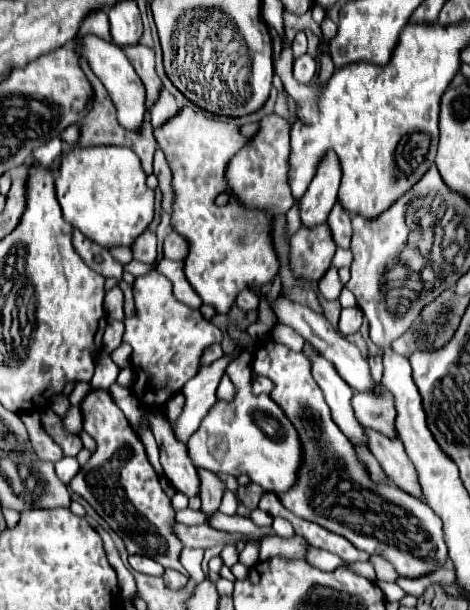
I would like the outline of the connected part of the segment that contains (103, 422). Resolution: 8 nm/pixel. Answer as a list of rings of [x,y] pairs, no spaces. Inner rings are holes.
[[[91,391],[81,403],[81,411],[83,427],[95,439],[97,449],[91,459],[79,469],[79,473],[71,479],[69,487],[93,505],[93,509],[123,539],[129,553],[147,555],[167,569],[187,573],[179,563],[183,543],[179,541],[179,537],[175,537],[175,533],[171,533],[177,523],[175,509],[171,507],[169,497],[161,489],[159,475],[149,463],[139,435],[133,431],[109,391]]]

